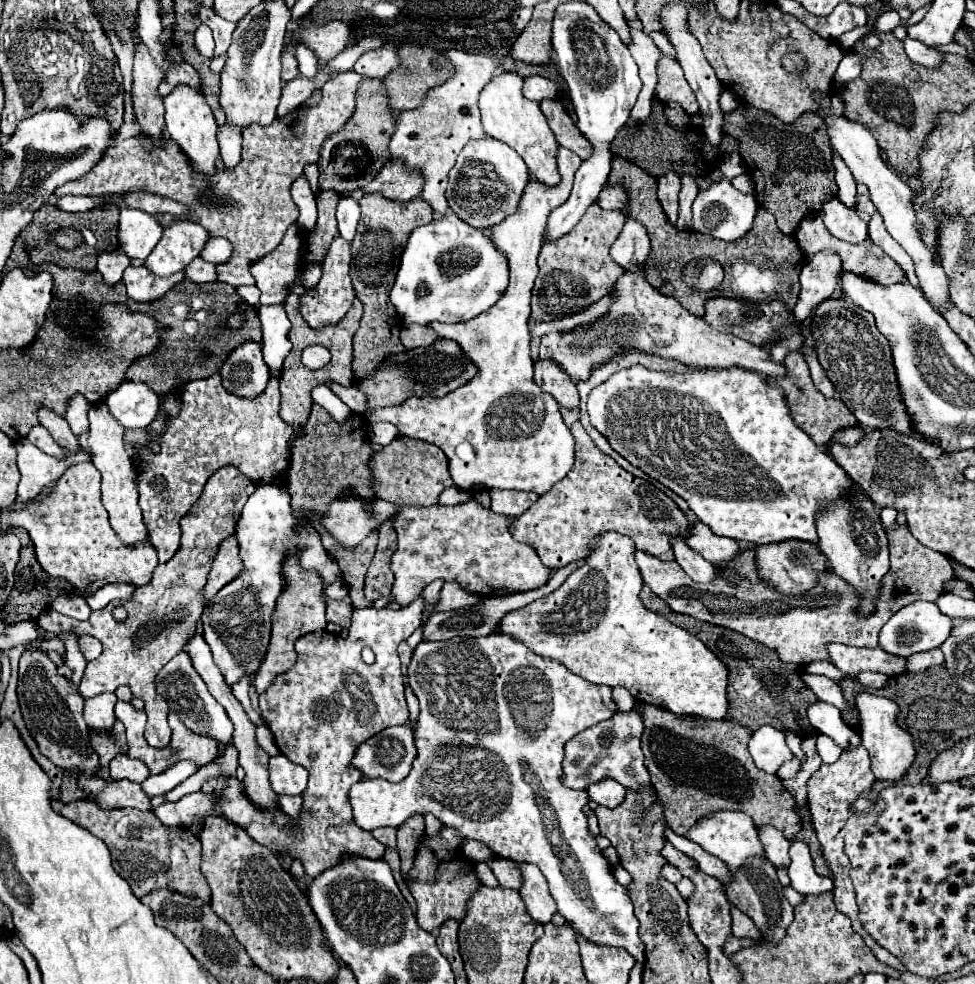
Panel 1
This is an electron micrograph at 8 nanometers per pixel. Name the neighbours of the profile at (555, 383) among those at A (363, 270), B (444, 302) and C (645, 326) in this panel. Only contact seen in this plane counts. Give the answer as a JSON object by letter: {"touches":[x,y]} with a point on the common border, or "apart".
{"A":"apart","B":"apart","C":{"touches":[560,368]}}

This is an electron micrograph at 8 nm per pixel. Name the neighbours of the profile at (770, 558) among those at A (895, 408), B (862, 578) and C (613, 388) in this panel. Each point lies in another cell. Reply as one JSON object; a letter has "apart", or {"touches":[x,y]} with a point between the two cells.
{"A":"apart","B":{"touches":[825,555]},"C":{"touches":[785,541]}}

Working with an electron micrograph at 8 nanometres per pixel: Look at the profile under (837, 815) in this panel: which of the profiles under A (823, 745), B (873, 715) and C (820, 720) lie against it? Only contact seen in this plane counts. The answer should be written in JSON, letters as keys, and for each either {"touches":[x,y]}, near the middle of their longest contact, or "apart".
{"A":{"touches":[833,762]},"B":{"touches":[869,762]},"C":{"touches":[852,749]}}

